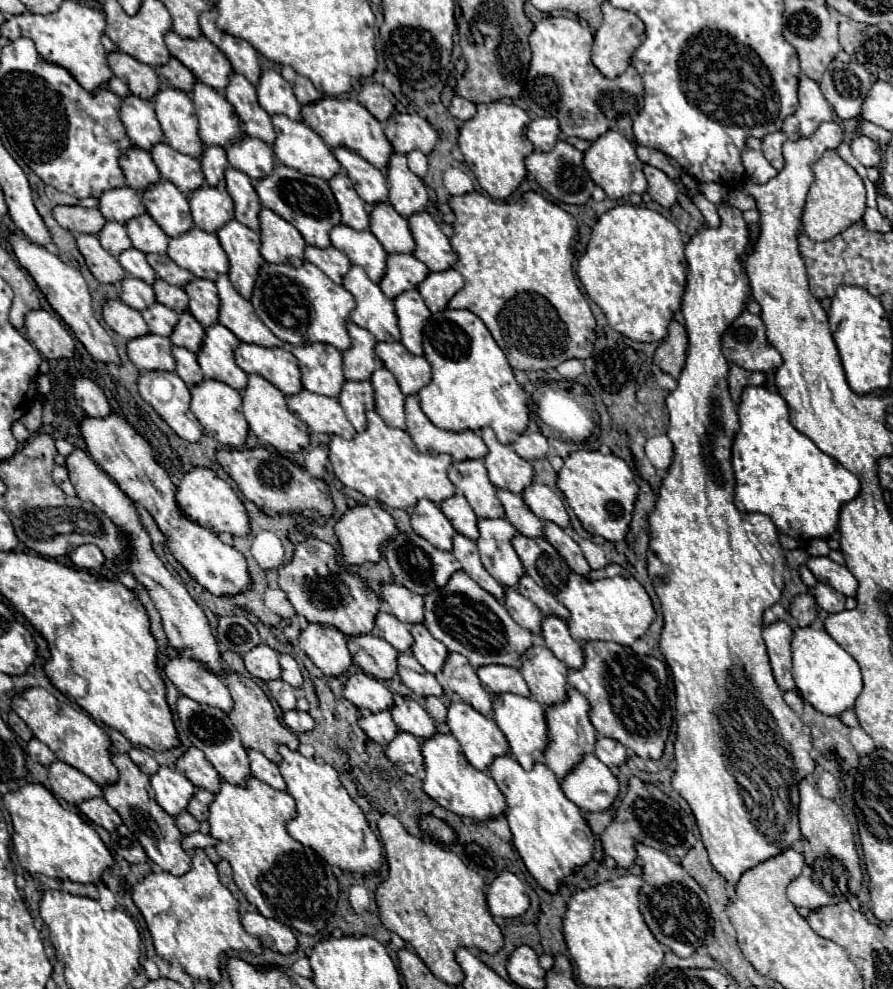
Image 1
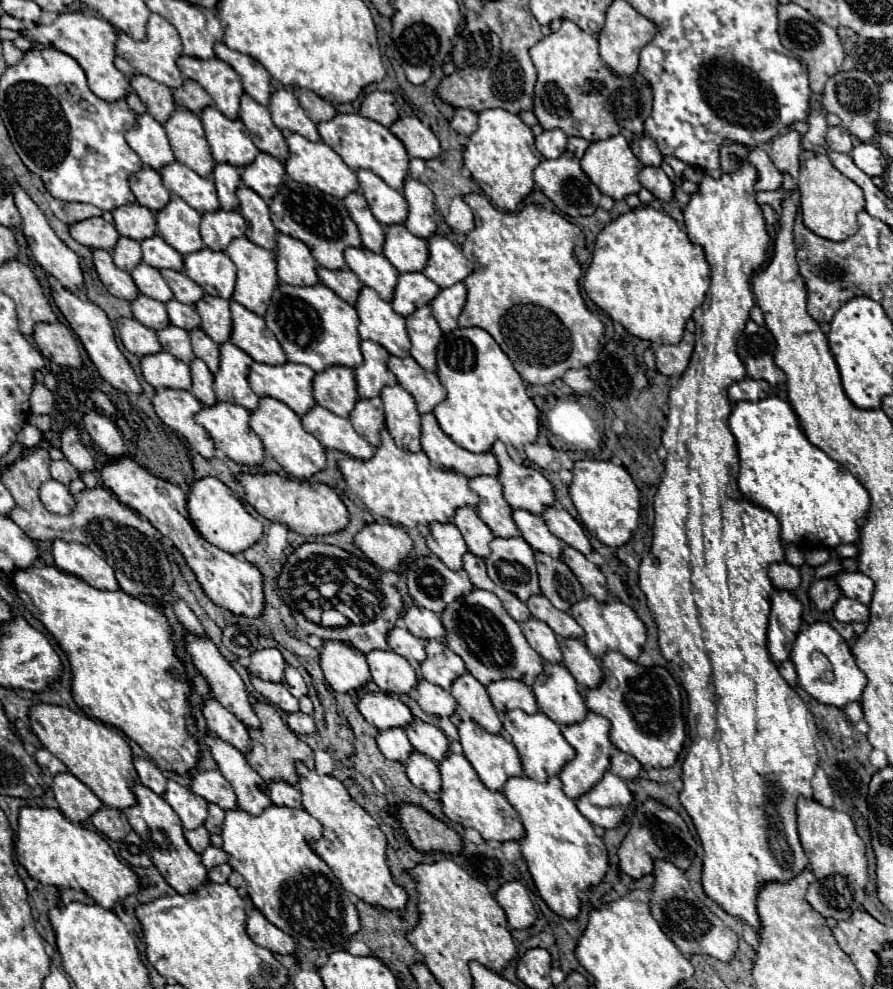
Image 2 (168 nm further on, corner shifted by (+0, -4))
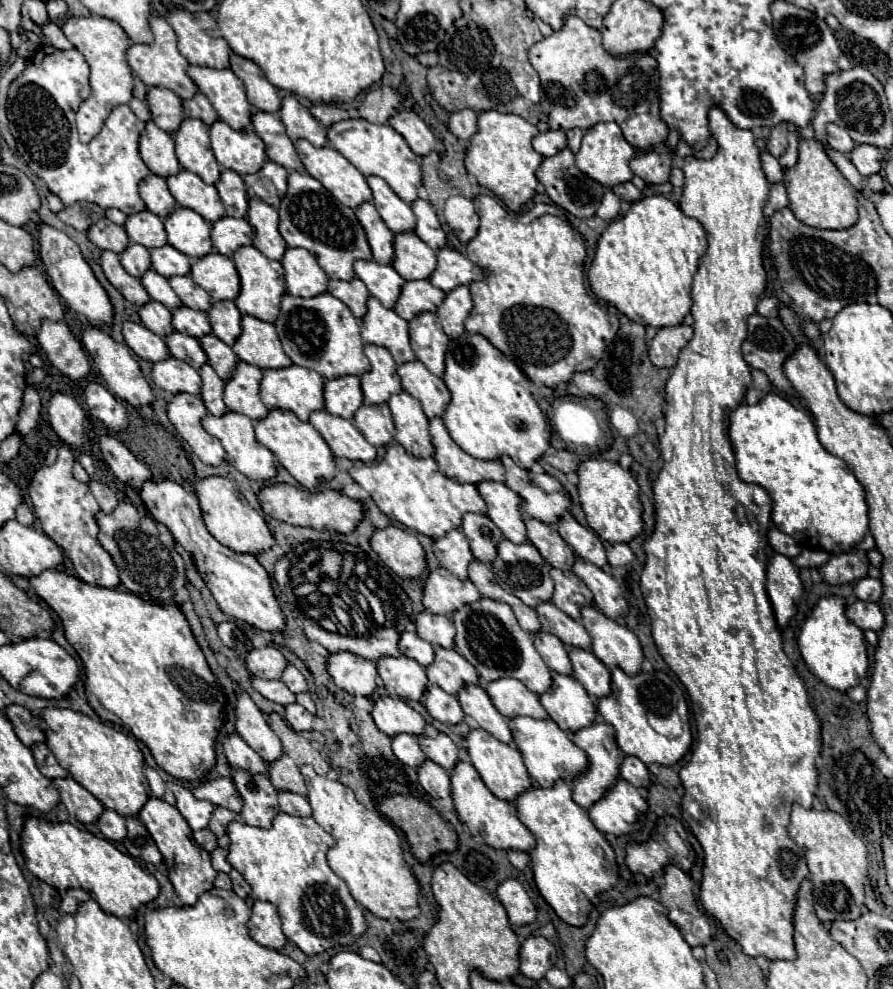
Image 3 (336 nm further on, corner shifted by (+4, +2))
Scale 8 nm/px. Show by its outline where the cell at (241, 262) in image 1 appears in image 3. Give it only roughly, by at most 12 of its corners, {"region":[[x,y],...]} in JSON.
{"region":[[253,245],[233,253],[243,315],[273,323],[285,277]]}

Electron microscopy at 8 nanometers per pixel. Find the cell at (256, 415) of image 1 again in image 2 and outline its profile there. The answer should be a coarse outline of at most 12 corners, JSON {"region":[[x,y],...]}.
{"region":[[261,397],[249,427],[291,477],[327,465],[325,447],[285,403]]}

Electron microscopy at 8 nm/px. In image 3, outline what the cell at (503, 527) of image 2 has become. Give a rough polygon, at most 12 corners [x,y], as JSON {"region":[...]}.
{"region":[[481,481],[487,517],[505,539],[523,543],[521,497],[505,483]]}

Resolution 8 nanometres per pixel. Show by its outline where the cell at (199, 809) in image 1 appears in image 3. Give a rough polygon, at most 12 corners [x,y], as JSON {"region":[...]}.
{"region":[[215,807],[209,829],[219,837],[225,835],[229,821],[241,821],[239,813]]}

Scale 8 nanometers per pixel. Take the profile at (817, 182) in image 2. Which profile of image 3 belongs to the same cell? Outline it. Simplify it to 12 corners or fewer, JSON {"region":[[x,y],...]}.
{"region":[[817,139],[785,171],[789,207],[817,229],[857,223],[853,185]]}

